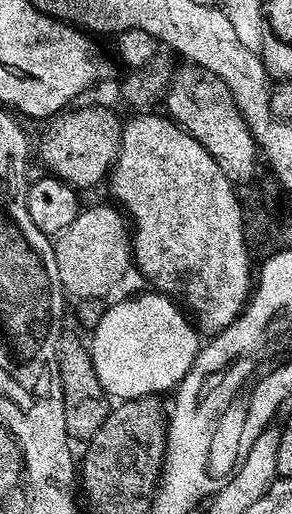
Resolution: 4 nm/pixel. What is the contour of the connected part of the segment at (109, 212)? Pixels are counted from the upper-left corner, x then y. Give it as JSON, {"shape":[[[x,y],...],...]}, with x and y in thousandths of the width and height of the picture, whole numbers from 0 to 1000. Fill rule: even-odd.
{"shape":[[[291,401],[247,436],[188,459],[185,500],[199,508],[205,553],[236,576],[260,574],[264,584],[370,578],[421,547],[438,519],[445,527],[455,518],[442,436],[428,420],[394,401],[384,403]]]}

